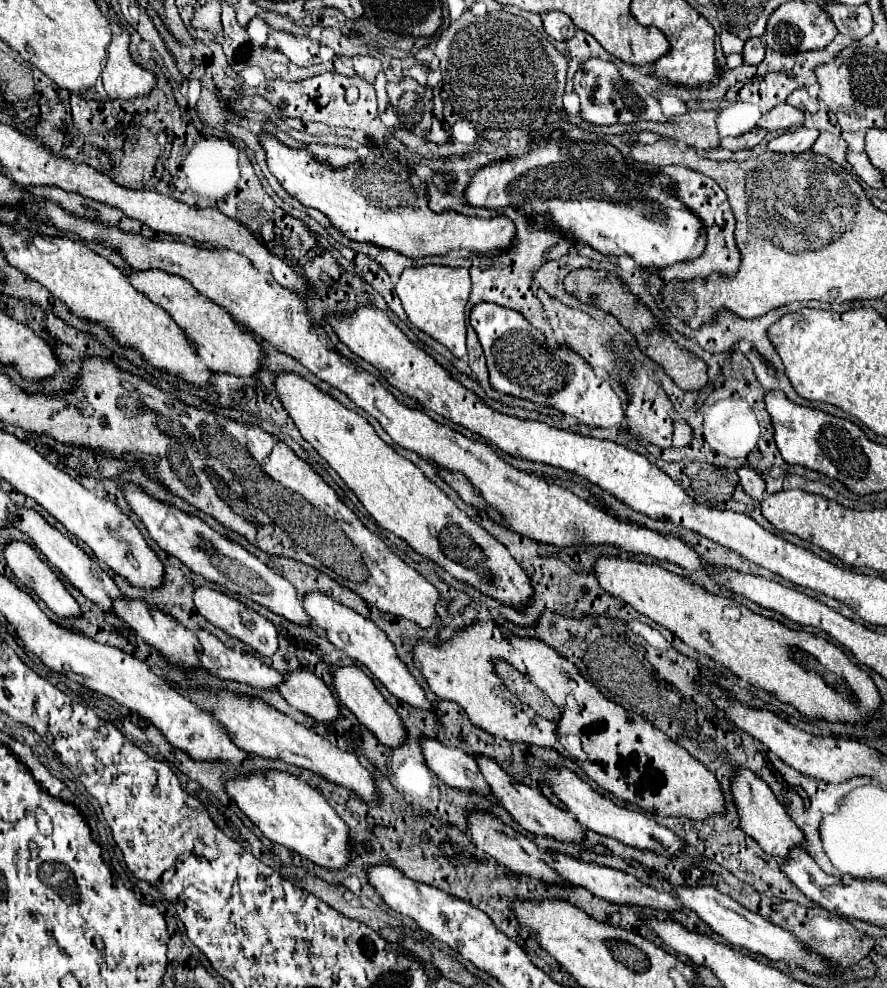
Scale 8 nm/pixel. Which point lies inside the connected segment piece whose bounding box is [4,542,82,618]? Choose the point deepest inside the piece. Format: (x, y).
(21, 557)

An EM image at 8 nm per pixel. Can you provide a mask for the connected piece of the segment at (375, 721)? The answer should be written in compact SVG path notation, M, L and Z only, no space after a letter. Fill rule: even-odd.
M342 666L342 668L332 668L334 684L336 684L336 694L340 702L358 718L358 722L368 728L378 742L382 742L388 748L400 748L406 742L406 726L398 712L384 700L384 696L378 692L374 682L358 668L358 666Z

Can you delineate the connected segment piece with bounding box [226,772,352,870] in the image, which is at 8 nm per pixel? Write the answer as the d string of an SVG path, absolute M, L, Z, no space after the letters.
M268 772L266 776L228 780L226 790L268 840L282 844L328 870L344 870L348 866L352 858L352 842L346 822L330 804L326 804L320 792L304 784L300 778L286 772Z

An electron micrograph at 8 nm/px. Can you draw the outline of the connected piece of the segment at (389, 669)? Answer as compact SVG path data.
M310 592L310 594L306 594L304 608L312 616L312 620L316 622L316 626L326 632L328 640L338 650L342 650L346 656L350 656L352 660L356 660L362 666L366 666L374 674L374 678L378 678L388 688L388 692L392 696L396 696L398 700L402 700L402 702L406 702L406 704L410 704L414 708L424 708L424 710L430 710L430 712L438 712L438 706L426 698L422 686L408 672L406 664L398 658L394 644L388 640L388 636L372 620L366 620L364 616L356 614L354 610L342 606L340 602L328 598L322 592Z

